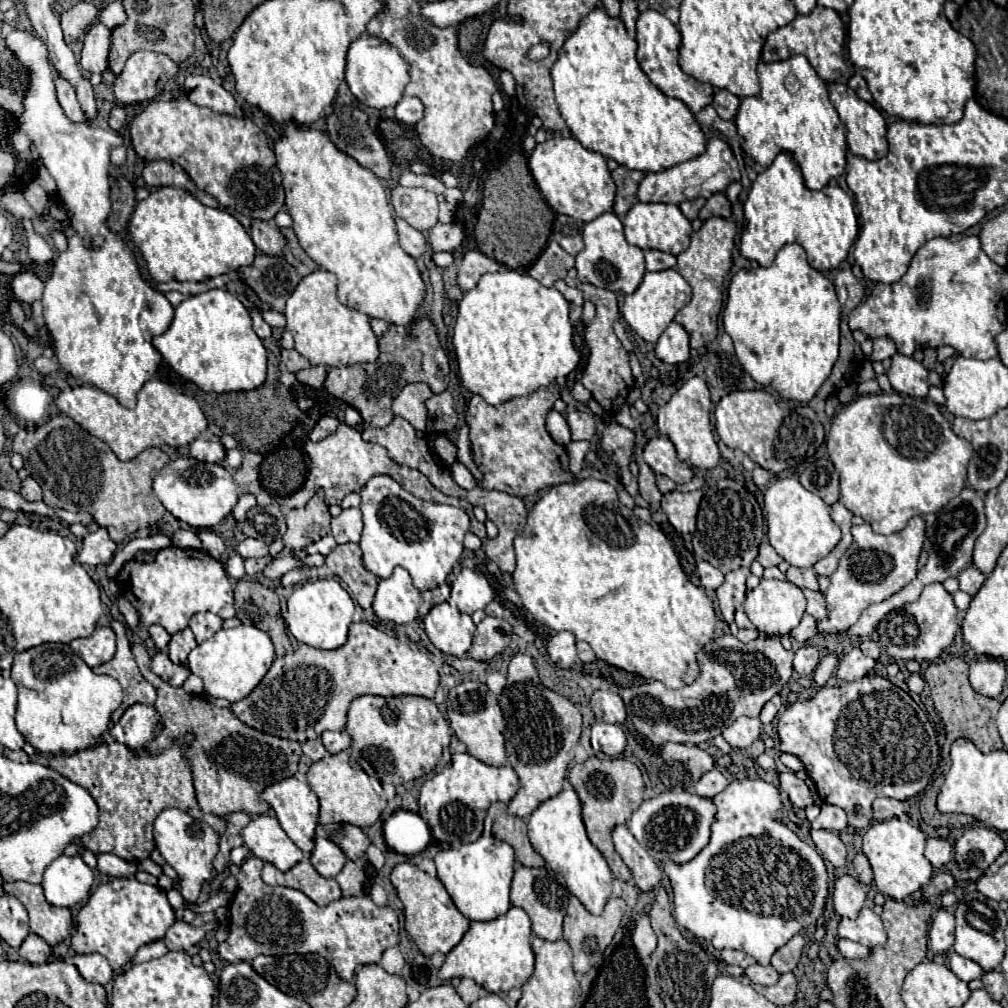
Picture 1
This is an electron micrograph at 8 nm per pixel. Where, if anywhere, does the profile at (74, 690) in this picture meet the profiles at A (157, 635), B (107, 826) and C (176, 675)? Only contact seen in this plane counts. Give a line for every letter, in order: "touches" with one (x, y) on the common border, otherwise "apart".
A: apart
B: touches (77, 751)
C: apart

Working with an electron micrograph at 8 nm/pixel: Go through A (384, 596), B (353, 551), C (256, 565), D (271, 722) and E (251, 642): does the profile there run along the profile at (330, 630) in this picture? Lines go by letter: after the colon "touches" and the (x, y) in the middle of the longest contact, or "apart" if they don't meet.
A: apart
B: touches (329, 577)
C: apart
D: touches (326, 649)
E: apart

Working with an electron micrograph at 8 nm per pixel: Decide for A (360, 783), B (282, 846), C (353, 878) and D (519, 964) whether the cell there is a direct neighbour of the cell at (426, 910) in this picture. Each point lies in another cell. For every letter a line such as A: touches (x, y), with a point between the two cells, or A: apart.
A: apart
B: apart
C: apart
D: touches (460, 940)

